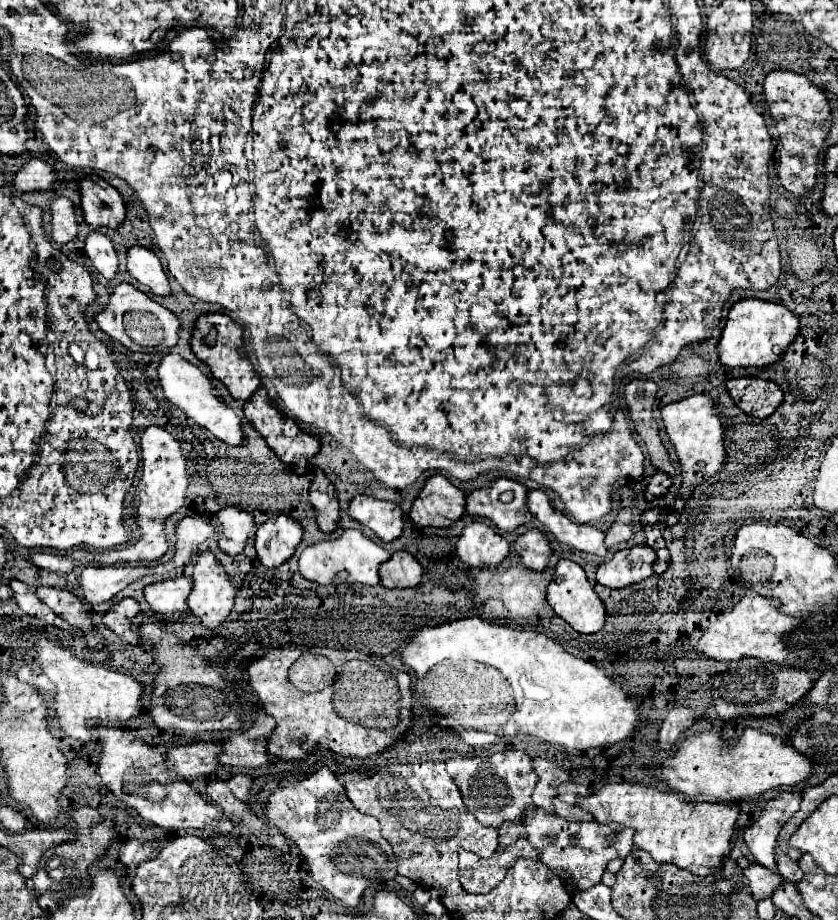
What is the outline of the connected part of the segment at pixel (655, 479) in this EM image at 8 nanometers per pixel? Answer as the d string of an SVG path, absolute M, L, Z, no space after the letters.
M654 472L650 478L648 478L648 484L646 484L646 488L644 488L644 492L648 492L648 494L652 494L652 496L662 496L666 490L668 490L668 486L670 486L670 476L668 474L664 474L664 472Z

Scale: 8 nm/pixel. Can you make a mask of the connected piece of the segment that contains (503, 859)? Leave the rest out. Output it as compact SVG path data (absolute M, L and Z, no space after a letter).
M516 840L506 850L500 850L498 854L490 858L478 858L476 854L468 850L458 850L460 854L460 884L466 892L472 894L488 894L504 876L506 870L512 866L512 860L516 856L534 858L538 860L536 850L526 840Z

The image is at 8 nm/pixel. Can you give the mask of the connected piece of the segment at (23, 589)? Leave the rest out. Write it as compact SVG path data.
M10 580L10 588L12 588L12 592L14 592L14 600L16 600L18 608L20 608L24 614L36 616L36 618L44 620L46 624L52 624L52 622L54 622L56 614L54 614L46 604L42 604L42 602L36 598L34 588L26 586L26 584L20 582L20 580Z

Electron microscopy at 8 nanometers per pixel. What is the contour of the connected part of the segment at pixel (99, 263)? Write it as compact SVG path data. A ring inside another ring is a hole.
M92 230L86 236L84 242L84 252L90 258L90 262L96 266L96 270L104 276L104 278L114 278L116 276L116 268L118 268L118 258L114 252L112 242L108 240L106 234L102 234L100 230Z

